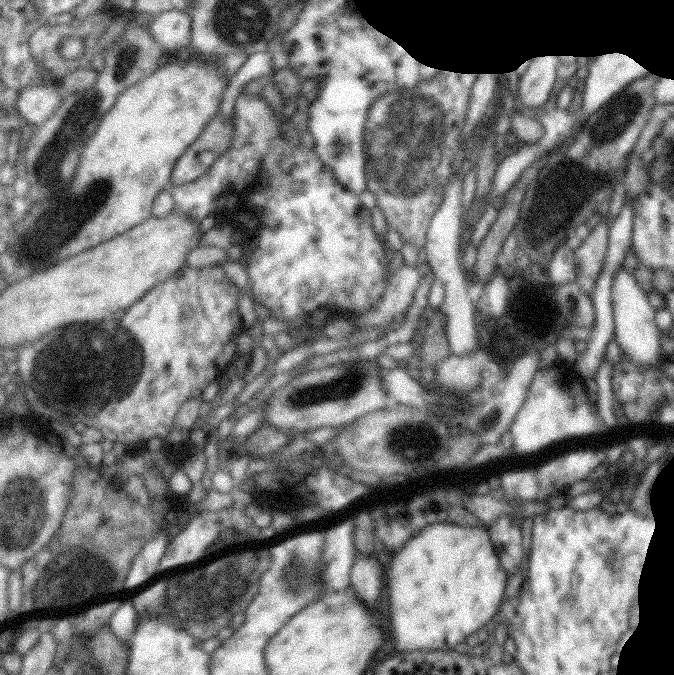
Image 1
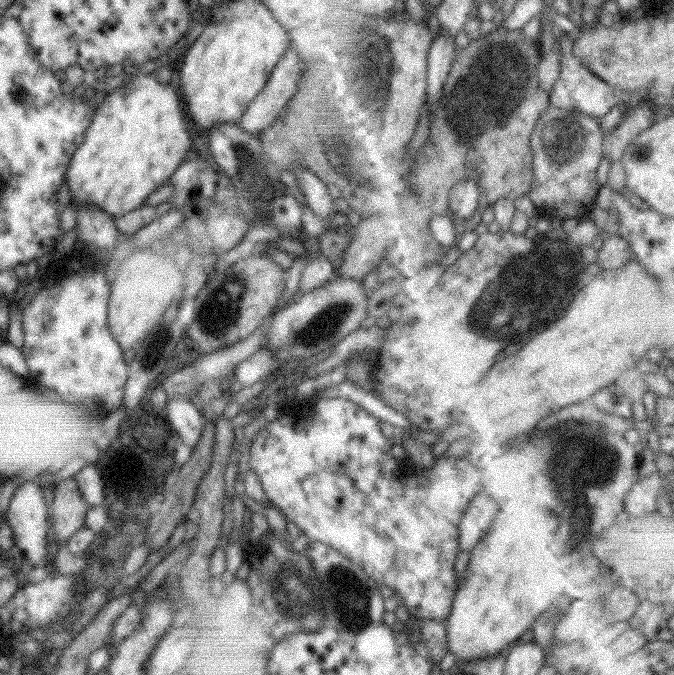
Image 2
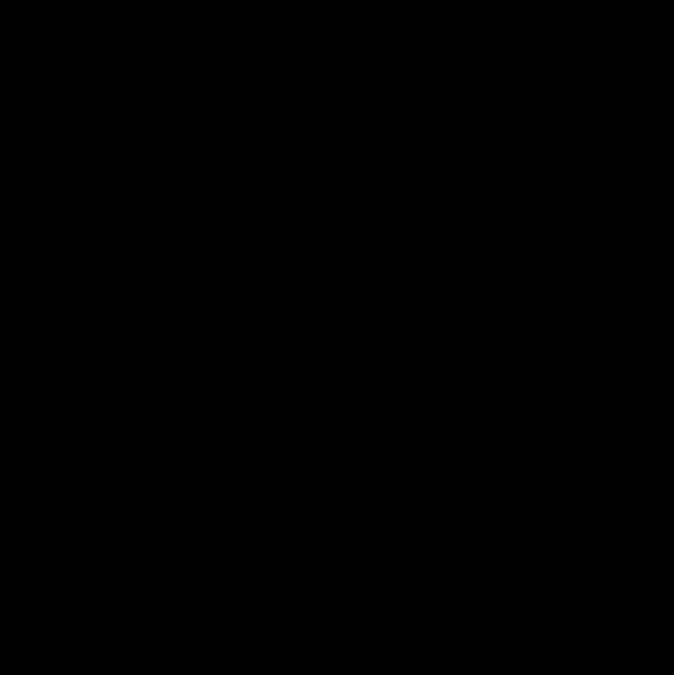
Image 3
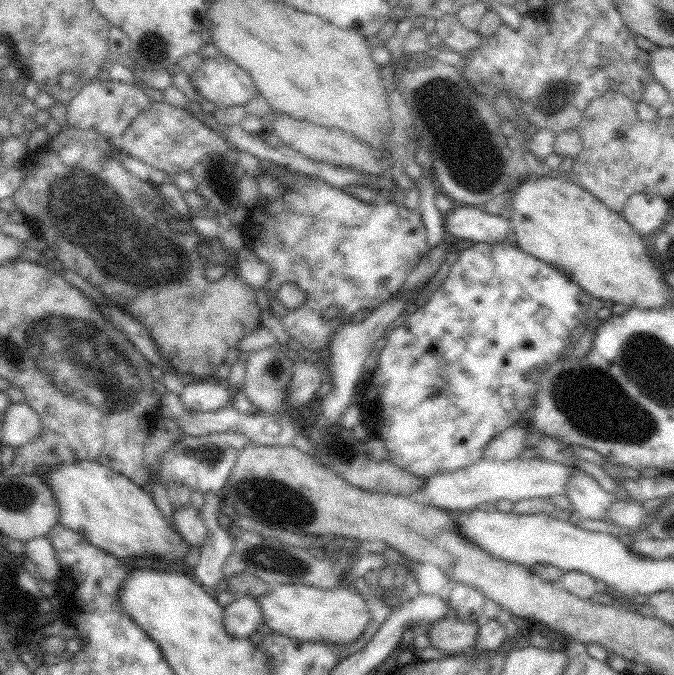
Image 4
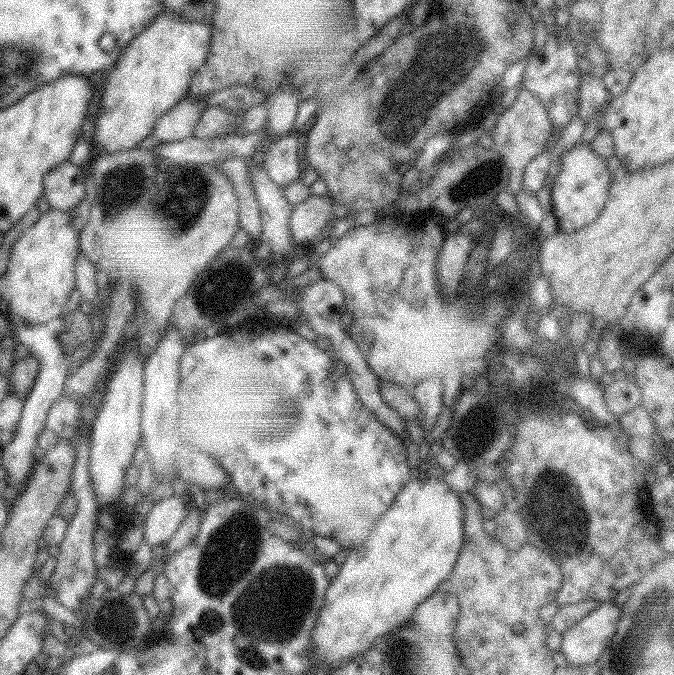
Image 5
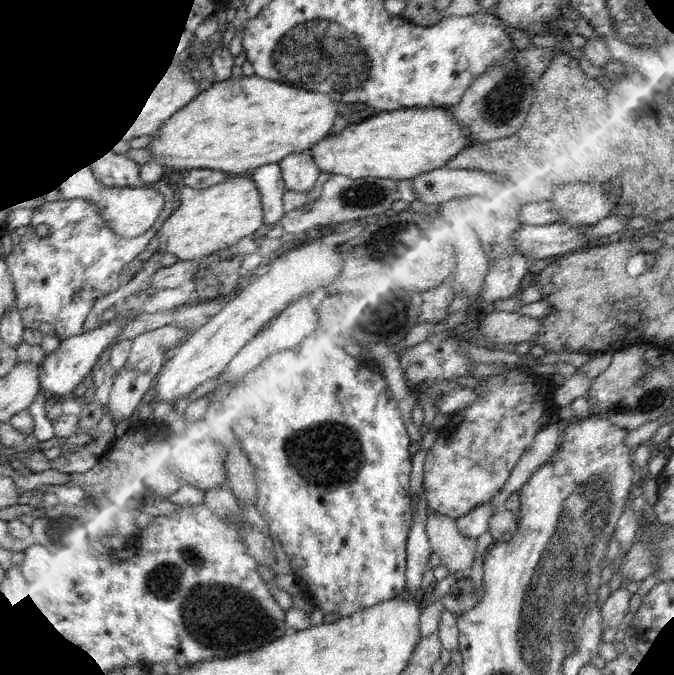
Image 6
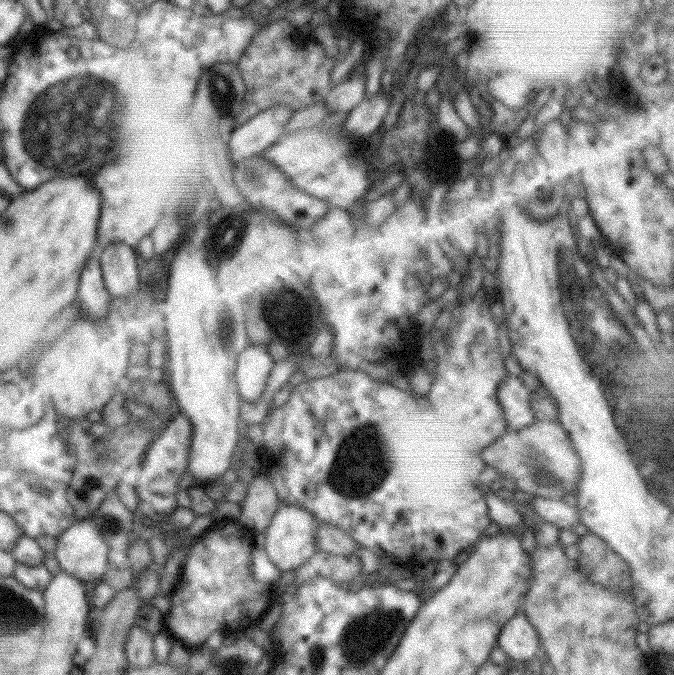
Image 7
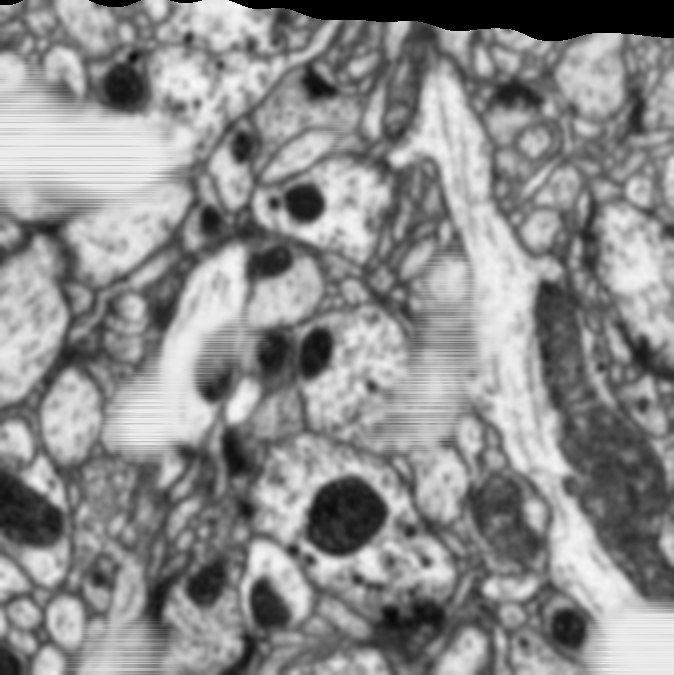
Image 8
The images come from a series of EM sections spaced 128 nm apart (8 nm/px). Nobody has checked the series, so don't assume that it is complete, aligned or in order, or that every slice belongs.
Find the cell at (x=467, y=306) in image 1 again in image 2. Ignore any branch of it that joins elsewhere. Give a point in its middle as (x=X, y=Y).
(x=182, y=416)

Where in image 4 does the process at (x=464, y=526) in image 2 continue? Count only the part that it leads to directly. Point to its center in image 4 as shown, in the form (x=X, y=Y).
(x=467, y=222)

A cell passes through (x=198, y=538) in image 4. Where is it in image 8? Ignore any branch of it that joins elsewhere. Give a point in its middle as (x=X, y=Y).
(x=304, y=150)

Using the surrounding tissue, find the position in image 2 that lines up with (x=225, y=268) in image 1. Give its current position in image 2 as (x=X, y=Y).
(x=397, y=430)

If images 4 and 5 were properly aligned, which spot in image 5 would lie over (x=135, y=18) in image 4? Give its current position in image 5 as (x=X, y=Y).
(x=644, y=102)

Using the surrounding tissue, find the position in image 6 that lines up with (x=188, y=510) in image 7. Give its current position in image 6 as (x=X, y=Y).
(x=156, y=391)

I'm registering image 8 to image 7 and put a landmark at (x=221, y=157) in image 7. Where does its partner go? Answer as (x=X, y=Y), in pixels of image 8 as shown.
(x=240, y=198)

